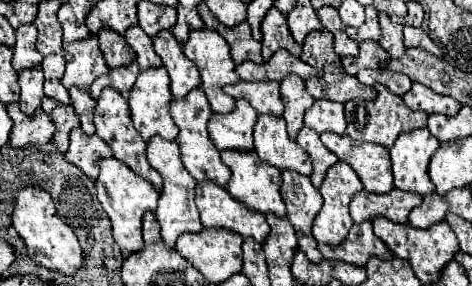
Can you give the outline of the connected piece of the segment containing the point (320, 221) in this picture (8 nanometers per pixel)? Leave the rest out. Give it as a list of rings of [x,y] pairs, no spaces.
[[[336,162],[328,170],[320,186],[324,204],[312,224],[312,236],[316,242],[328,246],[338,246],[340,242],[344,242],[348,230],[354,224],[348,212],[348,204],[360,190],[360,178],[356,178],[356,172],[352,170],[352,166],[348,166],[348,162]]]

